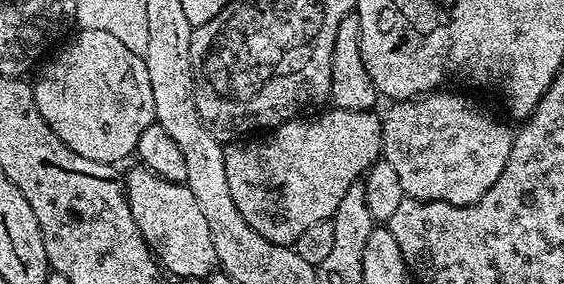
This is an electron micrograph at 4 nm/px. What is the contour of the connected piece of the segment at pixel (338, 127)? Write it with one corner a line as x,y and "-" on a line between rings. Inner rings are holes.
329,110
315,119
289,119
261,137
225,144
224,173
228,173
232,201
236,201
240,217
260,237
293,245
304,229
334,216
344,193
378,162
382,154
381,118
374,116
373,110

